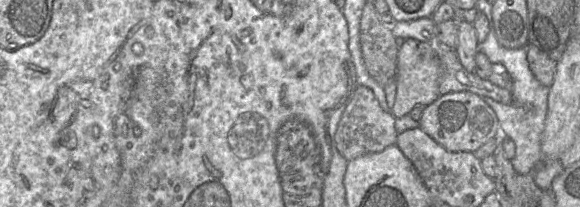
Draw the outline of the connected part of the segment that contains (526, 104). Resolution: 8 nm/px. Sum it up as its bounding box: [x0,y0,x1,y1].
[480,26,564,191]

